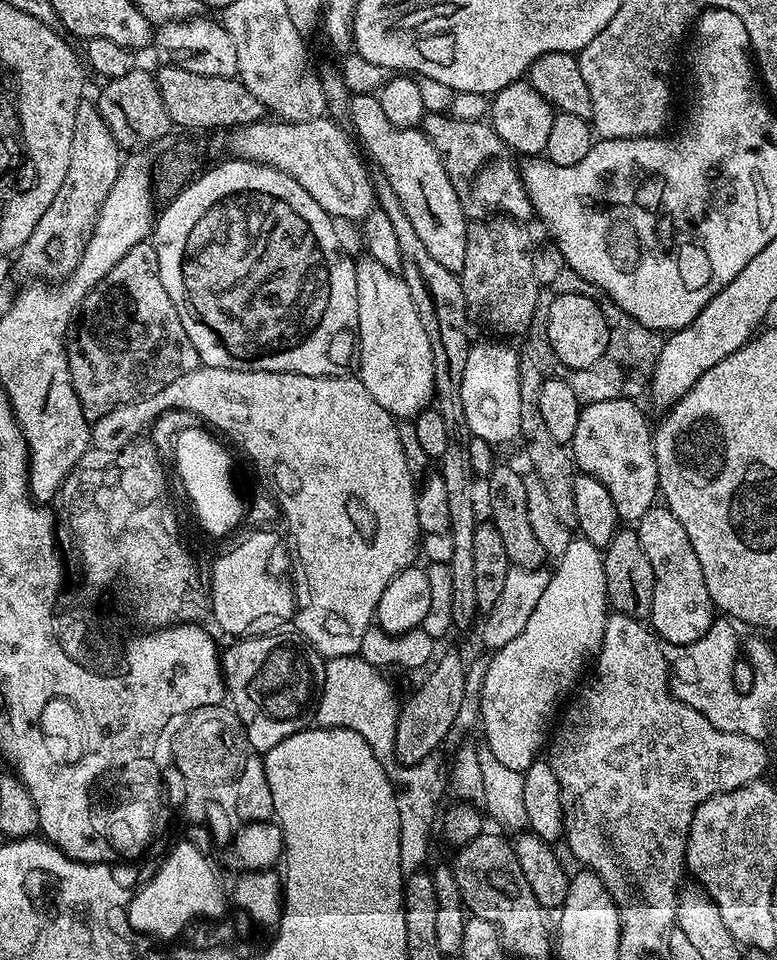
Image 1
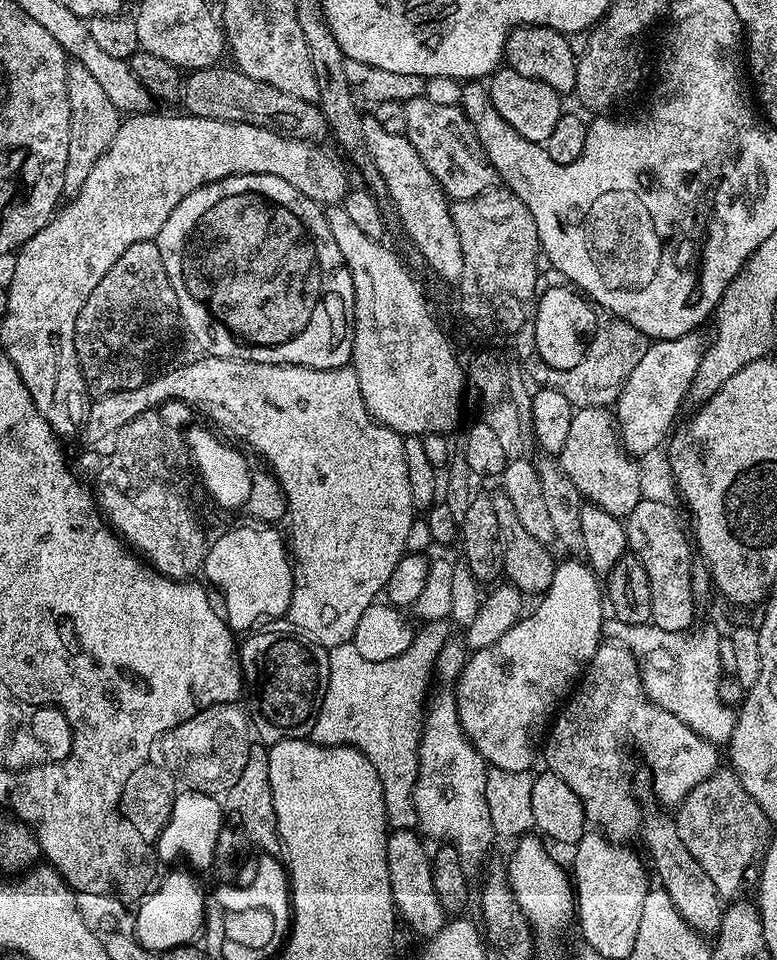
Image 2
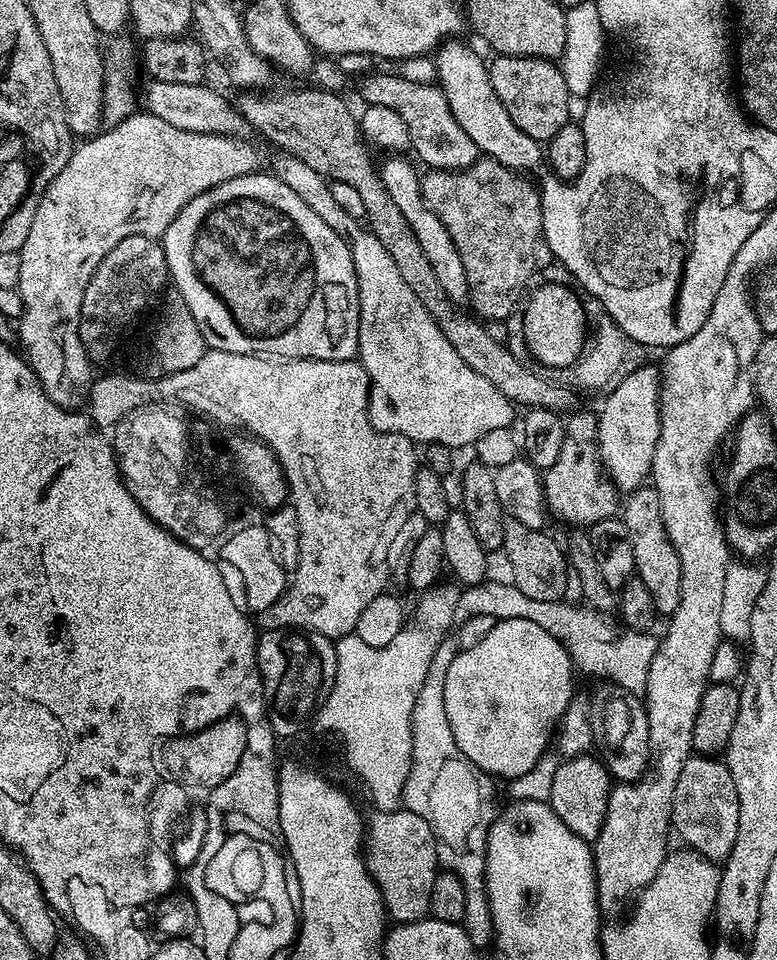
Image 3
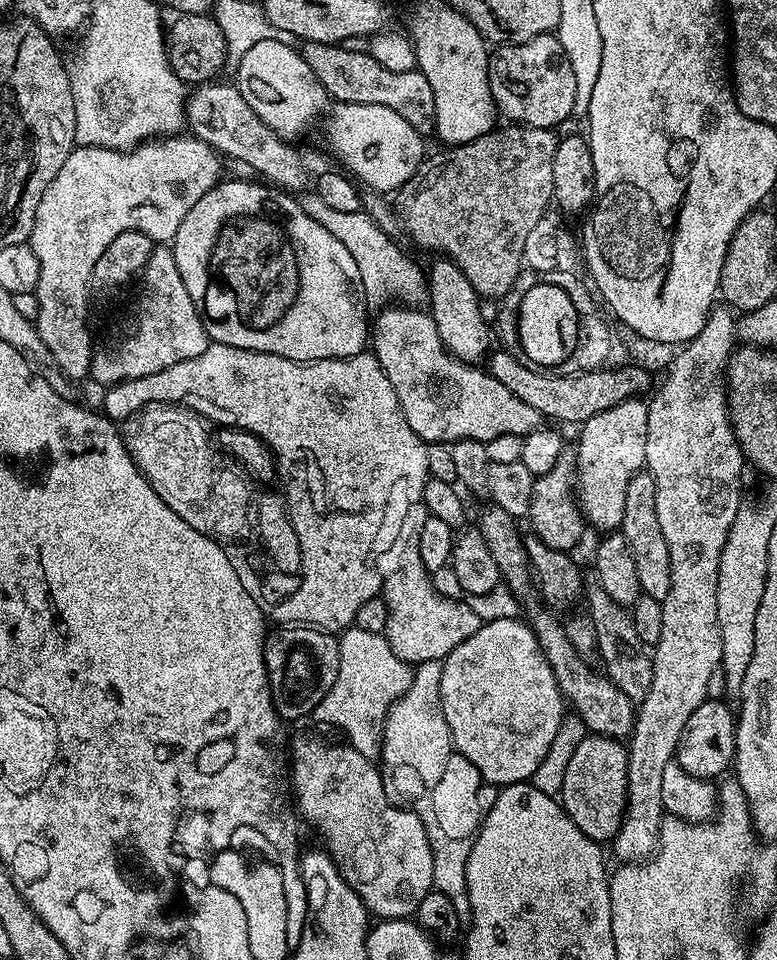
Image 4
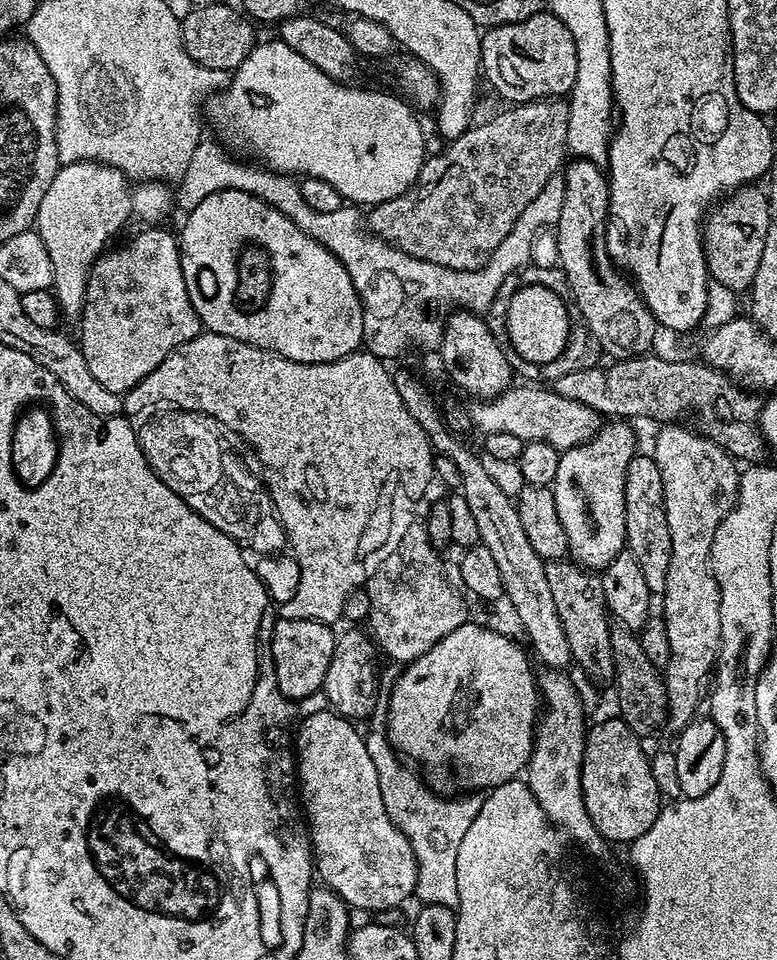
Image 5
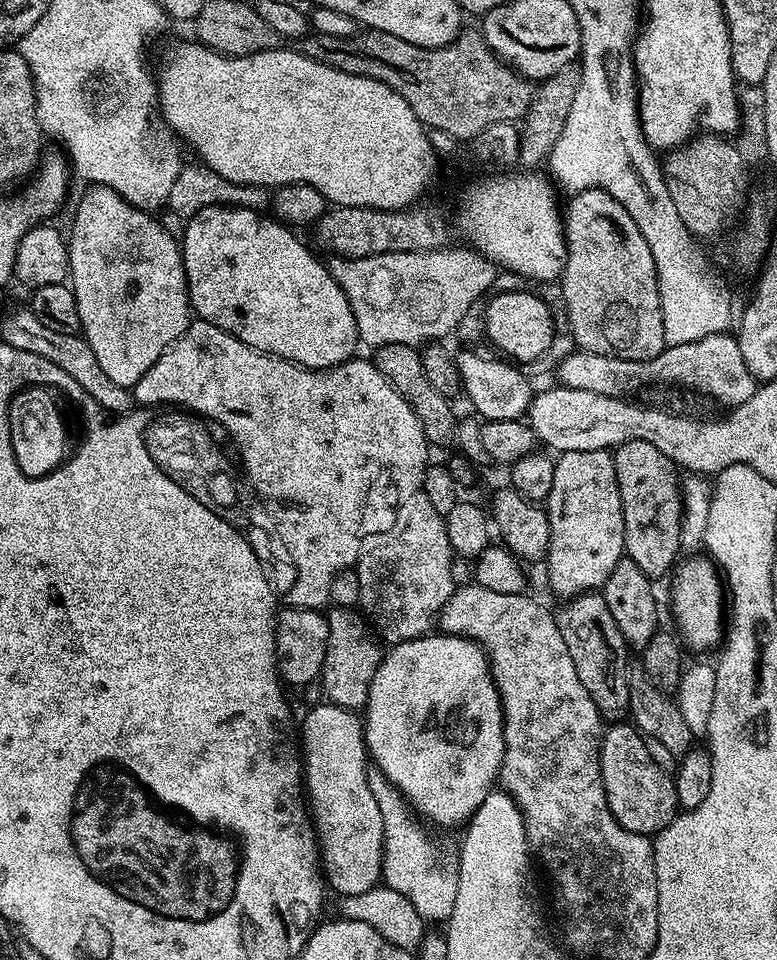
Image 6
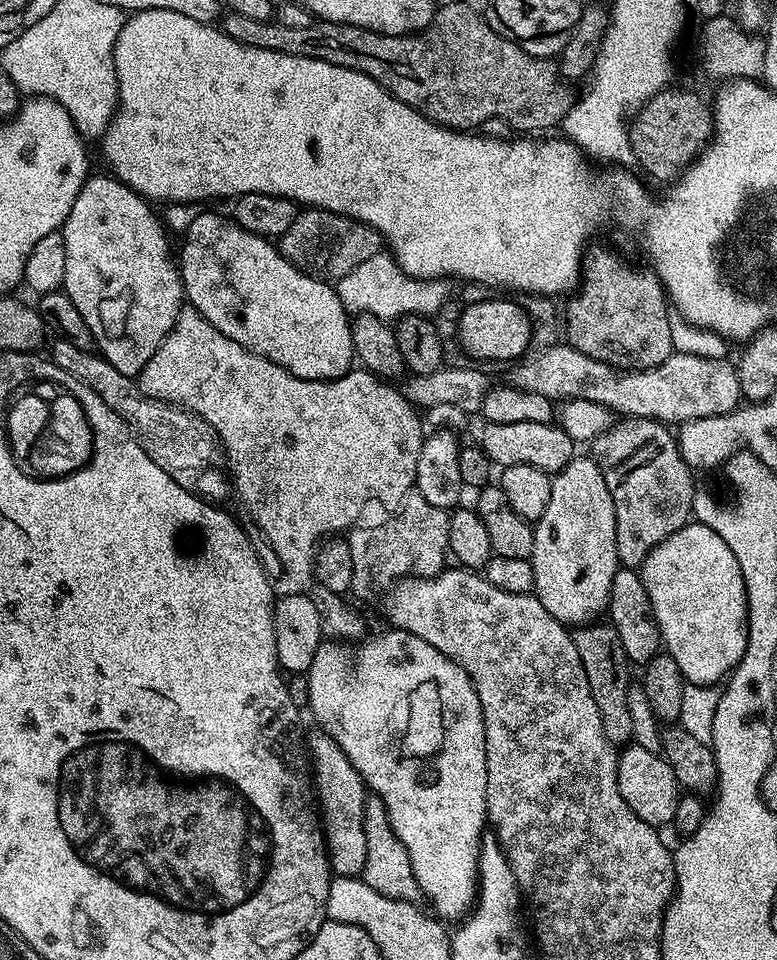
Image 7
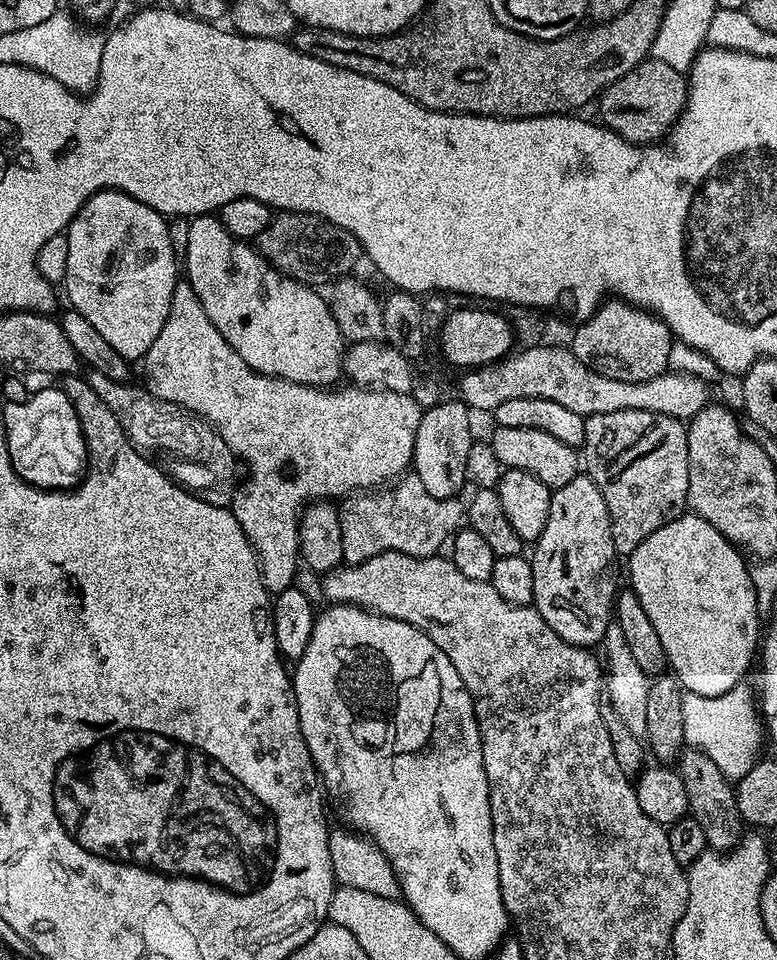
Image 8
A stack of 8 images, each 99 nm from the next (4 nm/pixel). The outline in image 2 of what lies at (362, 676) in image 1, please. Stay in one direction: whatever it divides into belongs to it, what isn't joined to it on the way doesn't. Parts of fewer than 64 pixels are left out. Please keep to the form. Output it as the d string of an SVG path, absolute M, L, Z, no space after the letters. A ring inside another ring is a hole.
M447 619L427 621L421 627L424 629L421 632L419 629L413 635L410 650L406 650L406 654L398 654L398 658L390 658L386 662L369 662L368 659L362 658L362 654L358 654L358 650L350 642L328 649L330 682L326 686L326 694L322 698L322 710L318 710L318 722L314 722L314 730L310 739L313 744L331 748L357 748L362 755L370 758L382 782L388 827L392 830L412 830L417 827L412 795L420 766L422 715L426 708L426 695L434 680L436 659L442 650L444 641L450 636L448 623Z

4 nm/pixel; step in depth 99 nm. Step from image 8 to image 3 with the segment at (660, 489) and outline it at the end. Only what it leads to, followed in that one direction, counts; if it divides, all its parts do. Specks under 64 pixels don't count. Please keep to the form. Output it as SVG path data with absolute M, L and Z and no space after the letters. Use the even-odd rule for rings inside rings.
M641 486L627 493L622 504L622 519L628 531L628 541L634 550L635 579L641 580L650 590L650 598L654 598L654 606L661 617L671 617L674 610L678 610L678 602L682 594L682 562L678 562L678 550L670 542L662 522L662 505L658 503L656 489L651 486Z

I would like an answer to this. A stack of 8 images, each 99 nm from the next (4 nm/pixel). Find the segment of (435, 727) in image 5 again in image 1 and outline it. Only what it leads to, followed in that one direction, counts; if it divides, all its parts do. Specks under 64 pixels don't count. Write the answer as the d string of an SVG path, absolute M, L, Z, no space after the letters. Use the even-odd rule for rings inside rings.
M574 538L570 546L566 546L566 554L562 554L555 564L556 569L551 569L546 590L542 590L542 598L538 598L538 606L534 606L534 614L530 614L522 634L491 653L492 660L487 661L488 669L480 694L479 727L484 728L483 743L494 754L494 758L498 758L498 762L510 766L510 770L522 773L537 760L542 749L549 743L558 716L556 703L560 696L567 697L573 691L574 685L581 679L580 671L584 667L585 671L593 657L599 653L604 627L610 615L604 553L598 546L594 546L594 542Z

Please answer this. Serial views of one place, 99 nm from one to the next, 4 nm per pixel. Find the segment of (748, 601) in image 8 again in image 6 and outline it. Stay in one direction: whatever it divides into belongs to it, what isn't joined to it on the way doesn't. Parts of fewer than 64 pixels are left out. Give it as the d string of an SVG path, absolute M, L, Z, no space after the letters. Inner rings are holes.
M700 554L689 555L692 556L689 560L681 559L671 573L672 616L676 619L674 628L681 641L696 652L708 652L726 636L726 589L711 559L704 554L696 555Z

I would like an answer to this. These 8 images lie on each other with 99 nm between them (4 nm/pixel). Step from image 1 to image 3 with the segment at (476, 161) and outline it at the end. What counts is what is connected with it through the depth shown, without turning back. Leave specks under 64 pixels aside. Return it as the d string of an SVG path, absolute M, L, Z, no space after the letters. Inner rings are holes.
M369 71L361 75L360 96L368 106L379 106L394 110L406 122L406 134L411 151L416 151L415 159L421 165L432 170L461 172L475 164L478 153L474 141L466 135L466 130L454 122L454 114L450 114L450 106L446 102L446 94L436 84L415 84L398 74L392 76L384 72Z

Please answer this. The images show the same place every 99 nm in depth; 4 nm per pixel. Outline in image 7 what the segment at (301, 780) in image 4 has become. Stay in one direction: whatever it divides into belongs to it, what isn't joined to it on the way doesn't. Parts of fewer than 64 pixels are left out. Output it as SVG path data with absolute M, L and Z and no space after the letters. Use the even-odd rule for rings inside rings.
M319 730L313 732L314 734L312 737L310 735L307 737L306 748L310 753L310 772L314 777L314 796L318 801L318 811L324 830L324 843L328 849L328 866L332 869L335 875L359 877L366 866L366 830L364 829L364 801L366 799L366 785L363 778L360 776L360 772L358 770L354 770L354 766L350 762L350 758L346 758L346 754L342 750L342 746L338 746L338 742L334 742L334 738L332 736L328 736L324 732Z

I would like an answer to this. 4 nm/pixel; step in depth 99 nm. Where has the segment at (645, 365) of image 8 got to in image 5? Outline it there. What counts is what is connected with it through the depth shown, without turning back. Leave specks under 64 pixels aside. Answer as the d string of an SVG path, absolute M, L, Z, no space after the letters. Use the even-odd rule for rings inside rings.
M573 159L563 169L564 197L562 210L554 229L559 268L566 274L572 291L571 303L580 311L579 319L588 327L589 337L616 360L643 356L649 351L658 325L652 311L644 304L633 281L612 269L604 252L592 239L604 236L608 224L608 178L605 171L590 160Z

